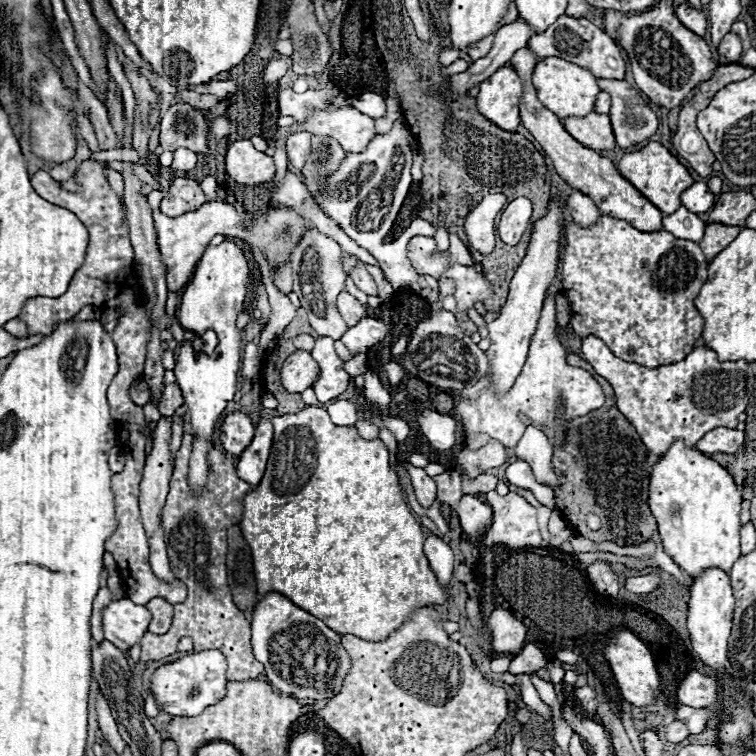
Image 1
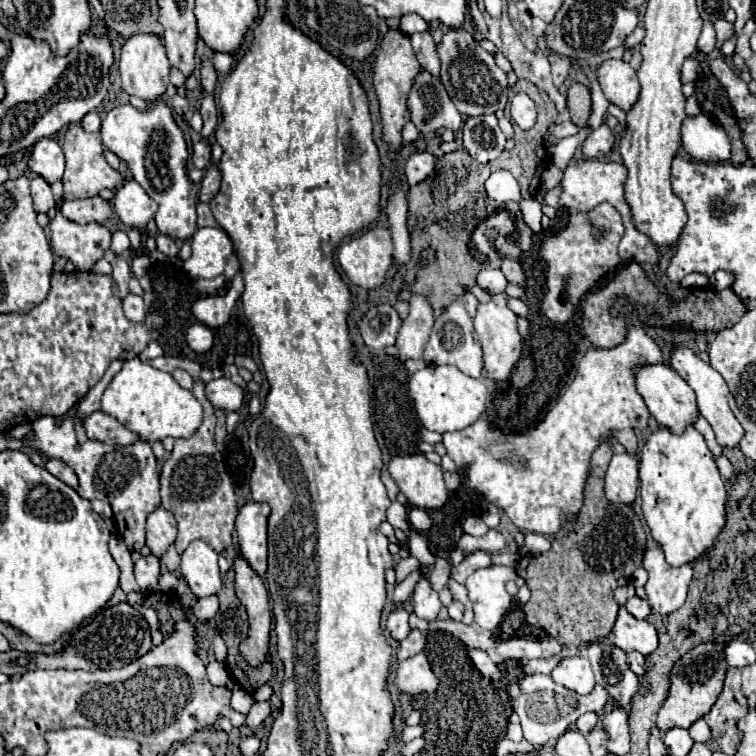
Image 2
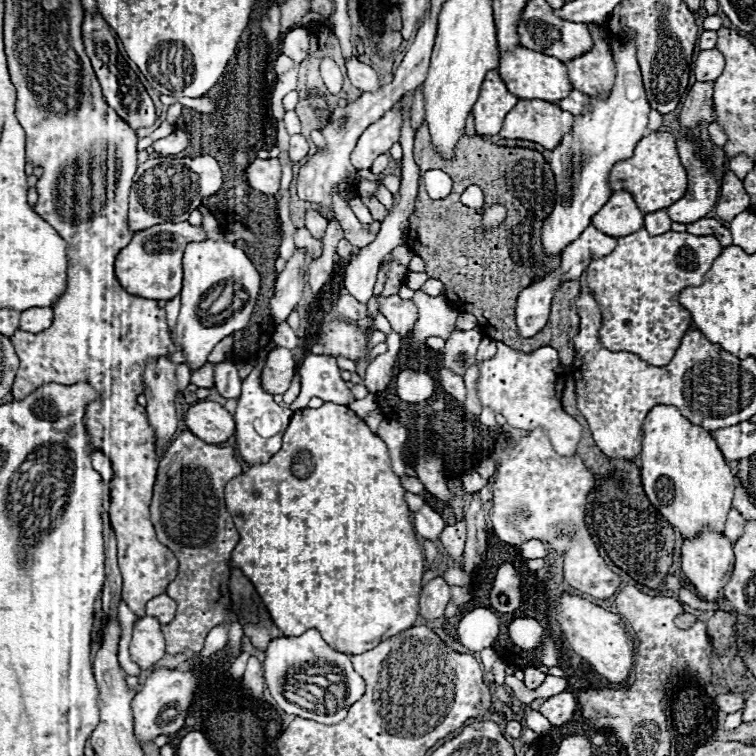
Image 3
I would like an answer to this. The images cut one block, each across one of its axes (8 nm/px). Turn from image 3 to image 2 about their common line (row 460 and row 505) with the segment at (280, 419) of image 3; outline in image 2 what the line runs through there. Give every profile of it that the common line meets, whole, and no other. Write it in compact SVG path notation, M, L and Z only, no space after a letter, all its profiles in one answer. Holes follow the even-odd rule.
M248 502L240 508L236 518L240 556L248 566L264 580L266 578L266 522L270 508L268 504Z

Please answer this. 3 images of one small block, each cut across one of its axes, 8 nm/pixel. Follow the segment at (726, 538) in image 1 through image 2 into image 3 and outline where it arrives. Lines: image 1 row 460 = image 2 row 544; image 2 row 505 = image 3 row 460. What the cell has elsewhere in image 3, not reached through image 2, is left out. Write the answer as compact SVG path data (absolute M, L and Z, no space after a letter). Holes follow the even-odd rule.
M658 404L654 406L648 416L642 422L642 486L650 502L658 508L658 512L678 530L684 538L696 536L704 526L722 532L726 524L726 516L730 512L730 502L734 494L734 474L730 472L730 466L726 464L724 456L720 454L720 448L716 446L716 440L712 438L712 432L704 430L702 426L692 424L686 420L676 406Z

